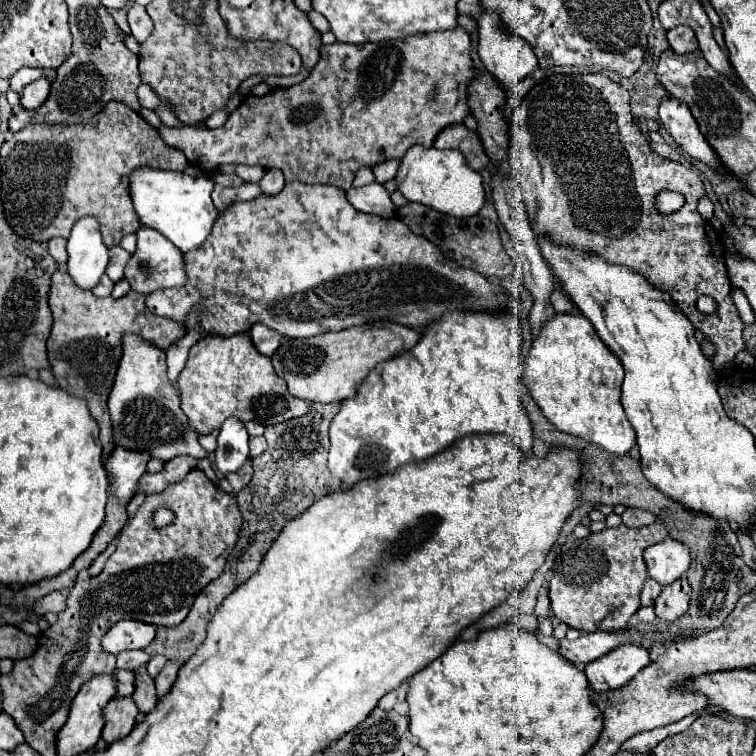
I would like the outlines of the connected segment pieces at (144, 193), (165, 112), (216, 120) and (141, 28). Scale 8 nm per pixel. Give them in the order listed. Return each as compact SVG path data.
M142 167L130 175L130 195L140 221L168 237L182 253L198 249L218 219L218 211L210 199L212 187L214 181L210 177L192 177L180 171Z
M160 106L155 112L164 125L169 127L184 127L184 123L180 123L169 107Z
M220 109L220 111L212 113L212 115L206 119L206 127L208 127L208 129L218 129L218 127L222 127L222 125L226 123L226 119L228 119L228 111L226 111L226 109Z
M132 5L128 9L128 23L132 29L132 35L138 43L144 43L152 35L152 19L148 17L146 9L140 5Z

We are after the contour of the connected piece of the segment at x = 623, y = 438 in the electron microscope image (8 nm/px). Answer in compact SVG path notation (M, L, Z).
M562 313L544 323L524 363L524 383L548 421L556 429L588 443L594 441L604 451L618 457L626 455L636 445L634 429L620 403L622 381L622 363L584 315Z

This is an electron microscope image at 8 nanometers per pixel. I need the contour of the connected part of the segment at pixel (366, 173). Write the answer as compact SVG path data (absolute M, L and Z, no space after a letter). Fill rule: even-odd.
M362 167L356 172L352 185L355 187L359 187L370 184L374 181L375 177L372 172L372 169L369 167Z

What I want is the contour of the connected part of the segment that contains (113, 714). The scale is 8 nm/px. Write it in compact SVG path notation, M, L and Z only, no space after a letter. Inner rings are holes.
M114 697L104 709L106 725L102 729L102 737L108 743L126 737L136 725L136 717L138 717L138 707L134 705L132 697Z

